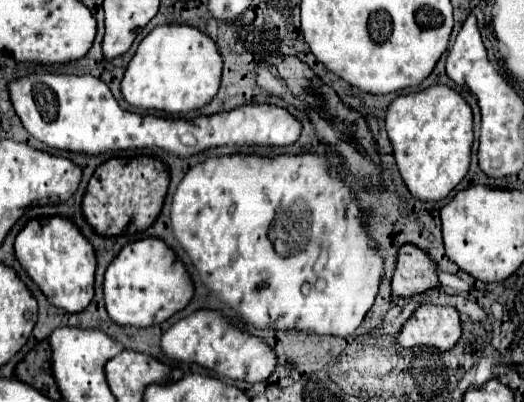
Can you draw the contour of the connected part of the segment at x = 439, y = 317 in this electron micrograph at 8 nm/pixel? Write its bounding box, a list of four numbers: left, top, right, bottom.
[398,305,462,351]

